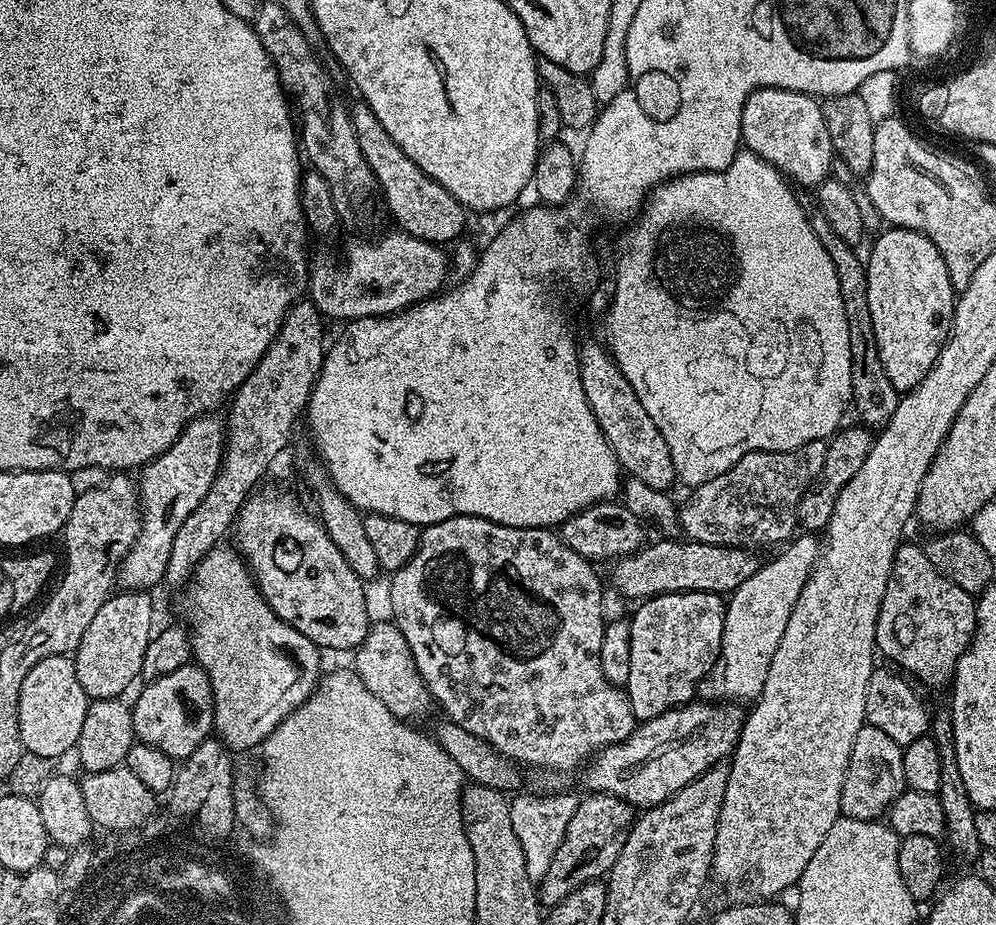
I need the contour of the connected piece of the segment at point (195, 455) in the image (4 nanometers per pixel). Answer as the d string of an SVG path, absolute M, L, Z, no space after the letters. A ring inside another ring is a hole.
M205 414L196 417L196 419L190 421L185 428L180 431L180 436L177 440L171 444L165 452L158 454L148 464L144 465L143 468L139 469L138 472L138 491L140 493L140 537L134 542L134 546L128 553L125 554L123 560L120 562L120 570L118 573L118 584L121 589L124 590L152 590L152 587L156 583L160 584L164 579L164 571L167 568L167 562L170 558L171 547L174 543L174 536L178 532L178 528L182 526L182 522L186 518L190 517L190 514L194 513L197 509L198 504L202 502L202 498L206 496L206 492L210 490L211 483L214 482L215 474L220 466L220 457L224 453L224 441L225 441L225 429L222 427L221 421L215 420L215 415Z

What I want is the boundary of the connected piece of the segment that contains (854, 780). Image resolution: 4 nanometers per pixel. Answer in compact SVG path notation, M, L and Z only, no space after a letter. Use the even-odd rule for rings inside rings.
M871 726L858 730L844 775L840 799L841 813L859 820L880 820L887 813L888 807L906 791L903 757L903 747L882 730Z

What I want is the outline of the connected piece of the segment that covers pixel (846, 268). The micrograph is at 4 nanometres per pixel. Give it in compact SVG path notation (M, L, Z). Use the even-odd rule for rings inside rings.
M803 191L797 195L799 205L807 214L810 228L818 235L826 254L830 255L834 263L835 274L838 276L839 293L842 295L843 309L846 313L846 322L849 327L850 356L851 356L851 394L852 406L866 428L879 430L888 424L894 416L894 410L900 401L900 393L886 375L882 365L877 338L874 337L874 322L870 318L868 274L865 261L856 254L857 249L843 241L834 231L834 226L826 219L826 214L820 208L817 197L811 191Z

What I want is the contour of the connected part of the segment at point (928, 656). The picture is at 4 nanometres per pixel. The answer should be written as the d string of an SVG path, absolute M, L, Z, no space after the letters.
M901 543L892 563L892 573L878 614L876 647L879 655L893 660L897 665L892 664L897 669L903 670L909 677L917 676L924 684L948 686L952 683L952 677L956 675L957 662L968 649L968 644L975 633L976 600L973 593L962 590L962 586L950 582L950 578L943 576L934 566L934 562L926 558L923 547L919 543L917 545Z

